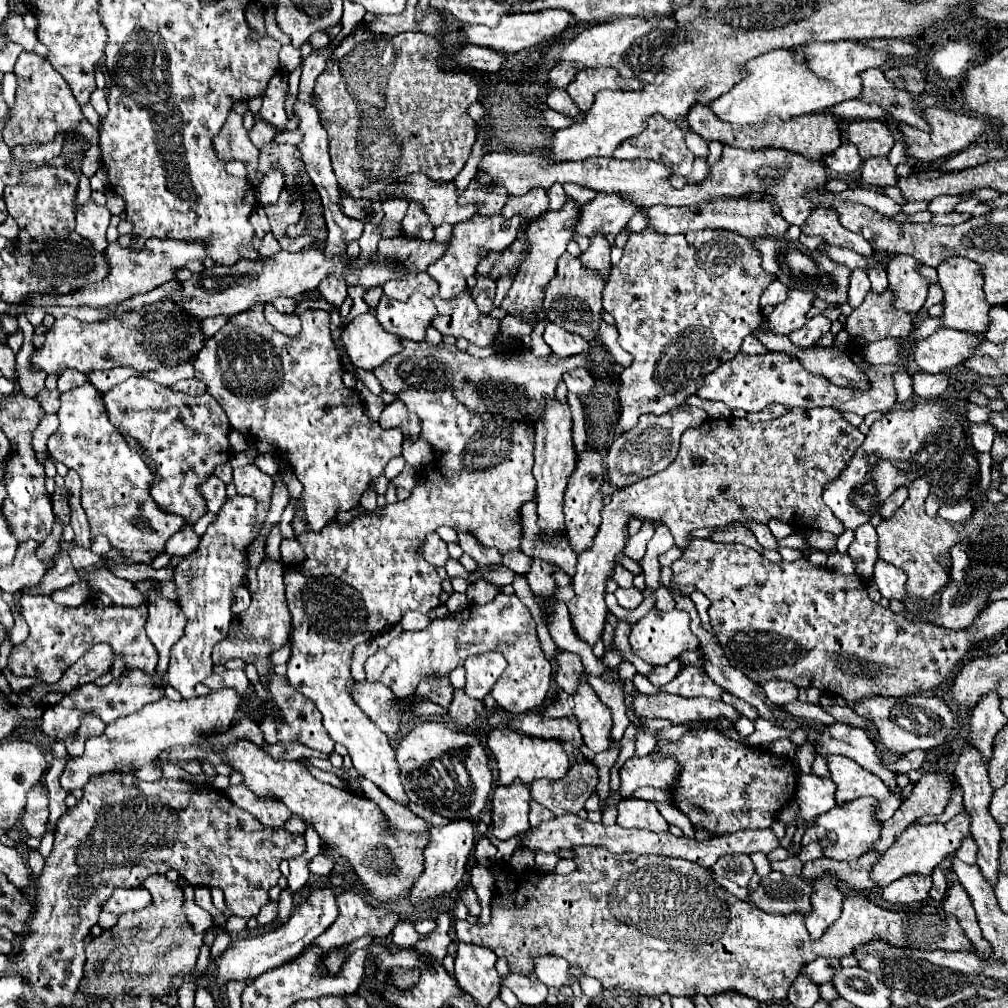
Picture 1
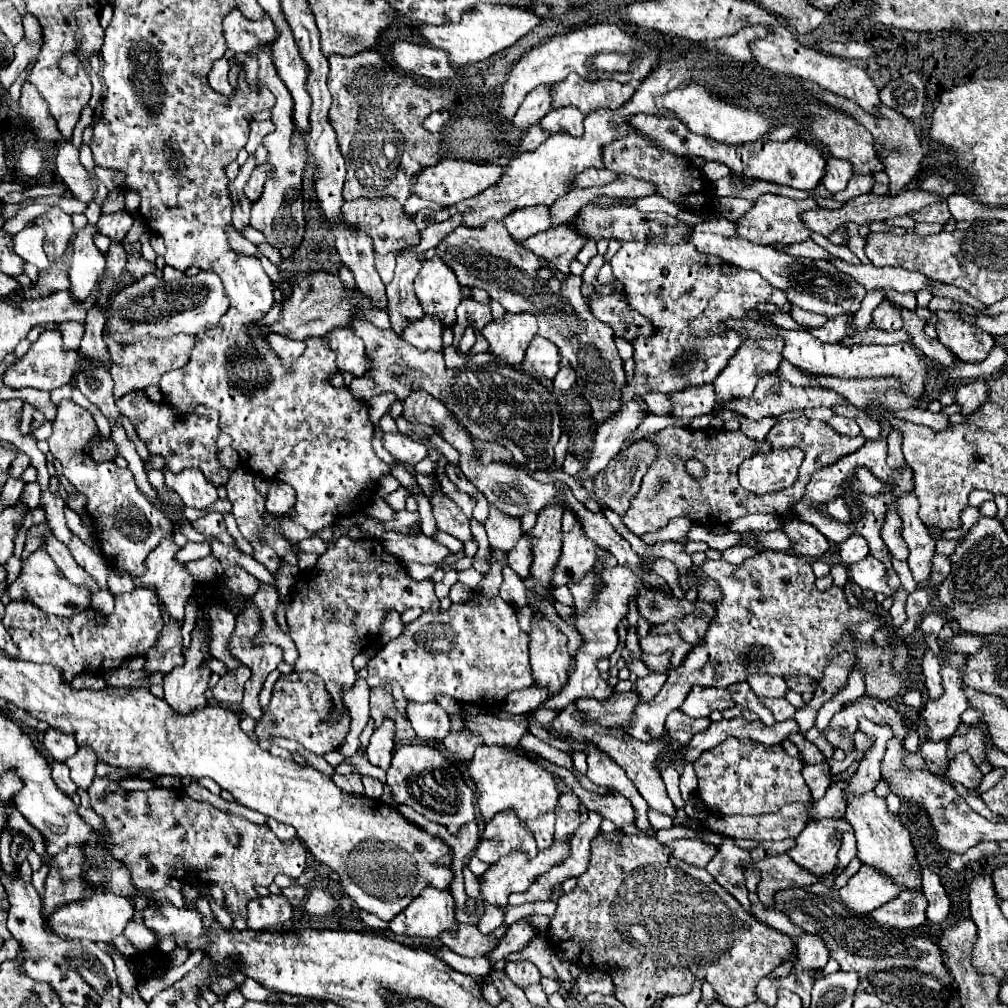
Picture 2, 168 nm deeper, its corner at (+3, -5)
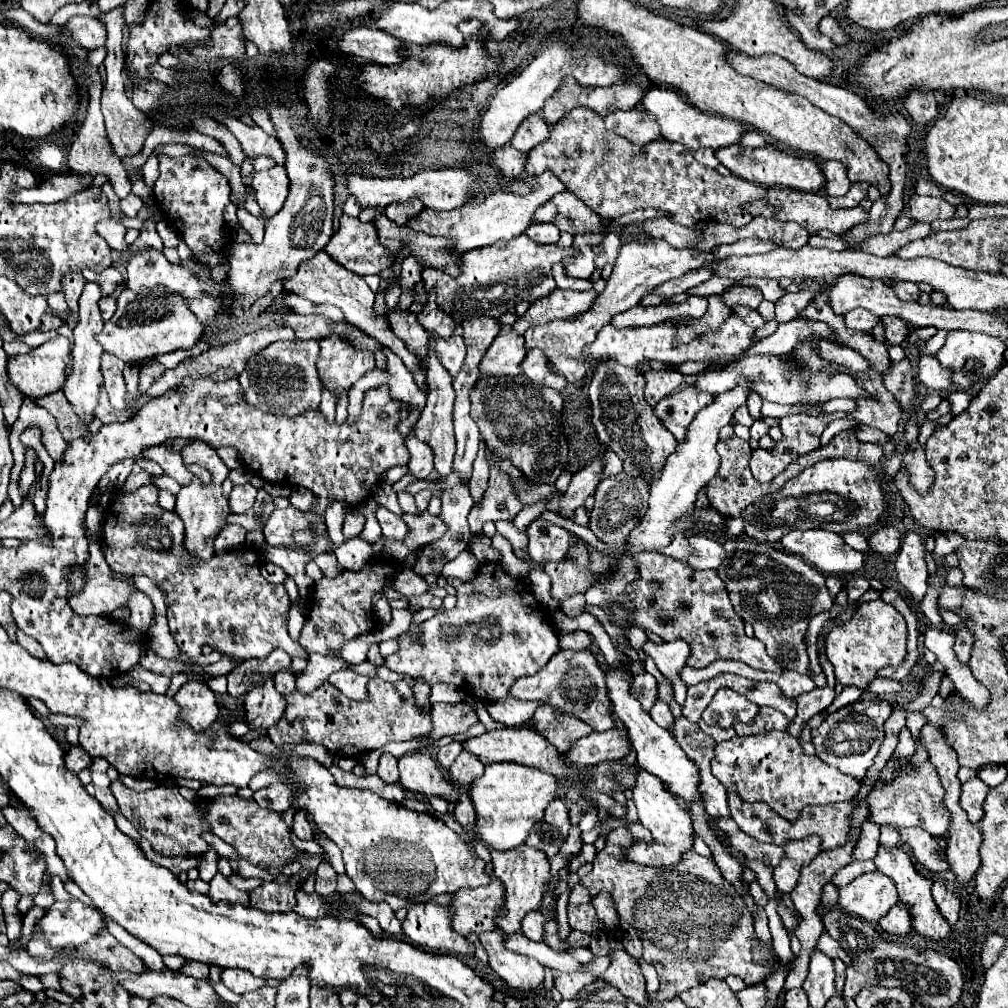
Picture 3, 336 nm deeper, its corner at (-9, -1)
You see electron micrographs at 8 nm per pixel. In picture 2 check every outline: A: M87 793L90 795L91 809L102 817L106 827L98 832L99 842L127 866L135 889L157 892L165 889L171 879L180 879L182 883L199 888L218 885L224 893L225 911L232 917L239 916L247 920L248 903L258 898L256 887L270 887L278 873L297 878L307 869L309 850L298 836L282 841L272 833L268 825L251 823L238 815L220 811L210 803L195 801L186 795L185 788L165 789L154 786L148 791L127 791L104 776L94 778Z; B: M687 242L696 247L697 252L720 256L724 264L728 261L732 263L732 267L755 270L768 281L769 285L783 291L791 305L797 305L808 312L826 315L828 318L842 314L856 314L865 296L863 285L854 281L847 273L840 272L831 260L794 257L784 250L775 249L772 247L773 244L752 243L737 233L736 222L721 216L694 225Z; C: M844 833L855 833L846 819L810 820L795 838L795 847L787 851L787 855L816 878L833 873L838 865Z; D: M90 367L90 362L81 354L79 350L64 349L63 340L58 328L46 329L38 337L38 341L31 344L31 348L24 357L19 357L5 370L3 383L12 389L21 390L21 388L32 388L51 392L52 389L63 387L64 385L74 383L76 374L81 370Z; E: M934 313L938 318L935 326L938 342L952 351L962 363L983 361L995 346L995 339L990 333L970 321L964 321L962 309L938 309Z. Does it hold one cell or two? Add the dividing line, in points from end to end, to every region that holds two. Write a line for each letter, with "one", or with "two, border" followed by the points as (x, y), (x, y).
A: one
B: one
C: one
D: one
E: one

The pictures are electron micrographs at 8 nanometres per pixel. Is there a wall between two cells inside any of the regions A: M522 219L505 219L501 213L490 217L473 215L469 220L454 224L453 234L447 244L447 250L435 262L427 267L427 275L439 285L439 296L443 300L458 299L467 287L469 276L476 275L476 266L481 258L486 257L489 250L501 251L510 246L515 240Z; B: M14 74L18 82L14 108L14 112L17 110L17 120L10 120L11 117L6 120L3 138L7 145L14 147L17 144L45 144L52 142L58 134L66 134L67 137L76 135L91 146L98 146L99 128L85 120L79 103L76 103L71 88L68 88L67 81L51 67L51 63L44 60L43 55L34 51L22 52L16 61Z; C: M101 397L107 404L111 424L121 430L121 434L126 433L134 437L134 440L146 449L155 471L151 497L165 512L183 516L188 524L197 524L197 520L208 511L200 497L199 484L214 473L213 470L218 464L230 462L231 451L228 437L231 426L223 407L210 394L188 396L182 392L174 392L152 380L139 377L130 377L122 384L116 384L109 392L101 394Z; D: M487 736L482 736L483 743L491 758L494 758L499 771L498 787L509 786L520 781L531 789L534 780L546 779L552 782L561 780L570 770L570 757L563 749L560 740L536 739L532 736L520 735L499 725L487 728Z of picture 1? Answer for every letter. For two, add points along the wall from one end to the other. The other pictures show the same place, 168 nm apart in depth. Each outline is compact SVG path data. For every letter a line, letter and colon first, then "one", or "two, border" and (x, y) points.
A: one
B: one
C: one
D: one

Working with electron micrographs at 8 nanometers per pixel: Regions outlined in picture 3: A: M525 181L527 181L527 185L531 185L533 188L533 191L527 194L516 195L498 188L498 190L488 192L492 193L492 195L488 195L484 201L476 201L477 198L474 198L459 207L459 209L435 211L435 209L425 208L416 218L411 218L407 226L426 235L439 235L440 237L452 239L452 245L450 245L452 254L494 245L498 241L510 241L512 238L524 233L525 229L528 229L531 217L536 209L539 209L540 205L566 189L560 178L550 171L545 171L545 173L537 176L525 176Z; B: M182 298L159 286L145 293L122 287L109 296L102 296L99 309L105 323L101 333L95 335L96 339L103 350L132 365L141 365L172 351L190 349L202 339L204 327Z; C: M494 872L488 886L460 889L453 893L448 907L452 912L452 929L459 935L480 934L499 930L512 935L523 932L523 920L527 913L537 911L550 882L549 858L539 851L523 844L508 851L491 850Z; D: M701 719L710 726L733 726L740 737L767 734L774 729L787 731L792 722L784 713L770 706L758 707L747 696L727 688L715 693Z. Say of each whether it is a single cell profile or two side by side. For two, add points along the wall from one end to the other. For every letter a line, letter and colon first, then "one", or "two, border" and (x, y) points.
A: one
B: two, border (121, 289), (117, 295), (116, 308), (112, 316), (105, 322)
C: two, border (491, 876), (495, 876), (503, 885), (503, 902), (494, 913), (494, 924), (497, 928)
D: two, border (761, 707), (749, 723), (738, 720), (733, 726)

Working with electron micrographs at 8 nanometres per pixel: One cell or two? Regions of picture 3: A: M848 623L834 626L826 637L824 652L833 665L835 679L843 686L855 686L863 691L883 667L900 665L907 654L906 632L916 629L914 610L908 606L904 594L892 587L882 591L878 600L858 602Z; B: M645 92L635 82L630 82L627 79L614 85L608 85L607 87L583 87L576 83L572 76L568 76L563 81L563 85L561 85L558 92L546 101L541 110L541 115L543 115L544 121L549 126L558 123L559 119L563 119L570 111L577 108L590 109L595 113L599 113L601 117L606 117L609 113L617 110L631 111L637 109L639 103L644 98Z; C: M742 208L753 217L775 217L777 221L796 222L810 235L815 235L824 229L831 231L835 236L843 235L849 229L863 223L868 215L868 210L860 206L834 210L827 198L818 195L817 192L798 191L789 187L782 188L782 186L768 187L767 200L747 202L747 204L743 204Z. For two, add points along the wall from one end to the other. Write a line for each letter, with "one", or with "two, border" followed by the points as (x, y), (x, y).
A: two, border (878, 598), (889, 603), (903, 618), (906, 625)
B: one
C: one

